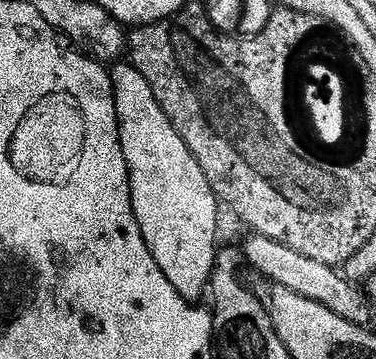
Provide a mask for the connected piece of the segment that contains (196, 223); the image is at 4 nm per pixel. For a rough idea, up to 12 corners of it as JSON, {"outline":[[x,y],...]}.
{"outline":[[129,61],[109,68],[140,233],[180,297],[214,272],[220,200]]}

